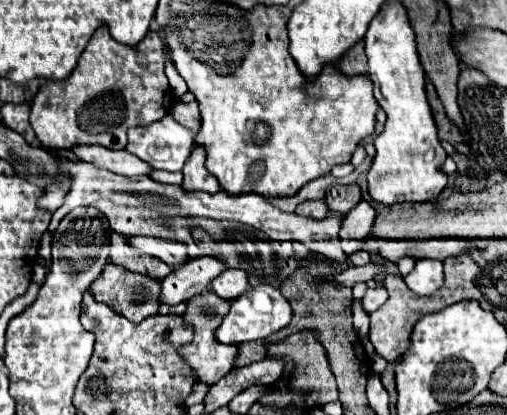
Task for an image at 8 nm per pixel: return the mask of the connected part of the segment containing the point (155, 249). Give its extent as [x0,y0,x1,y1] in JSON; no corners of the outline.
[126,237,188,265]

